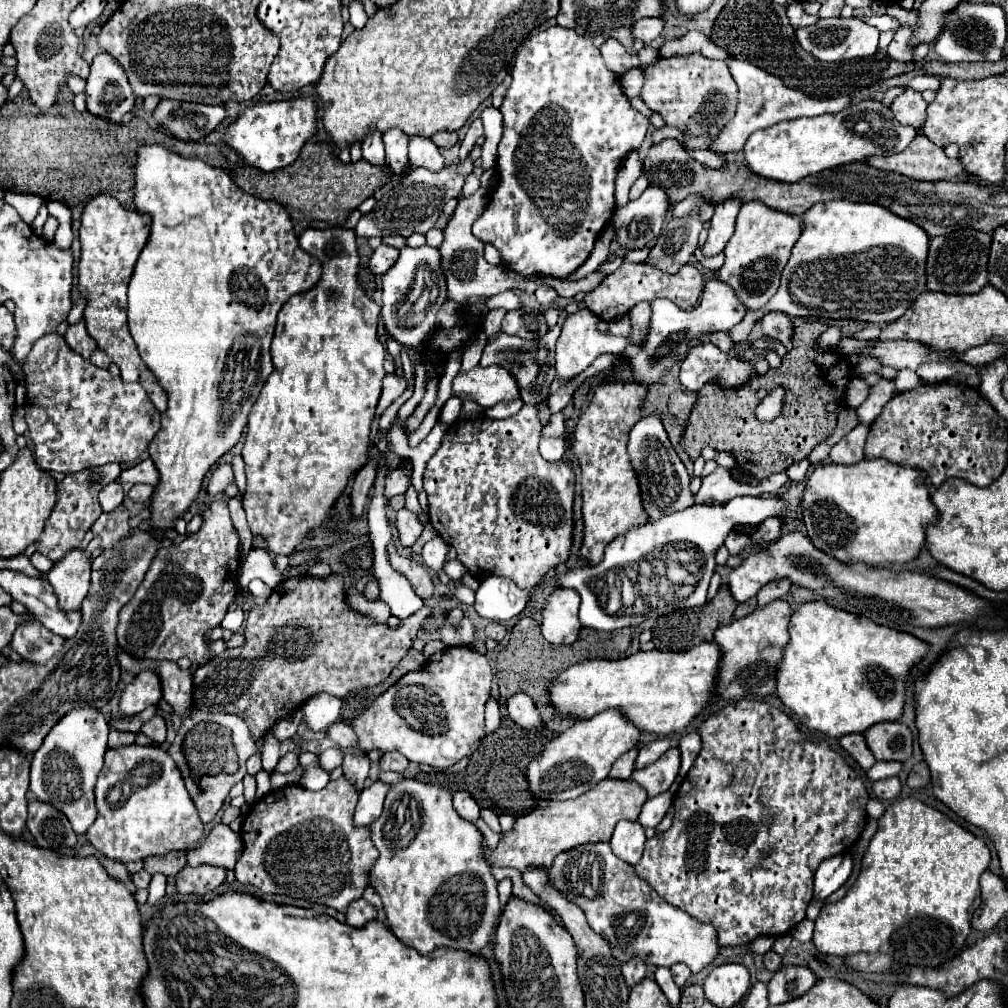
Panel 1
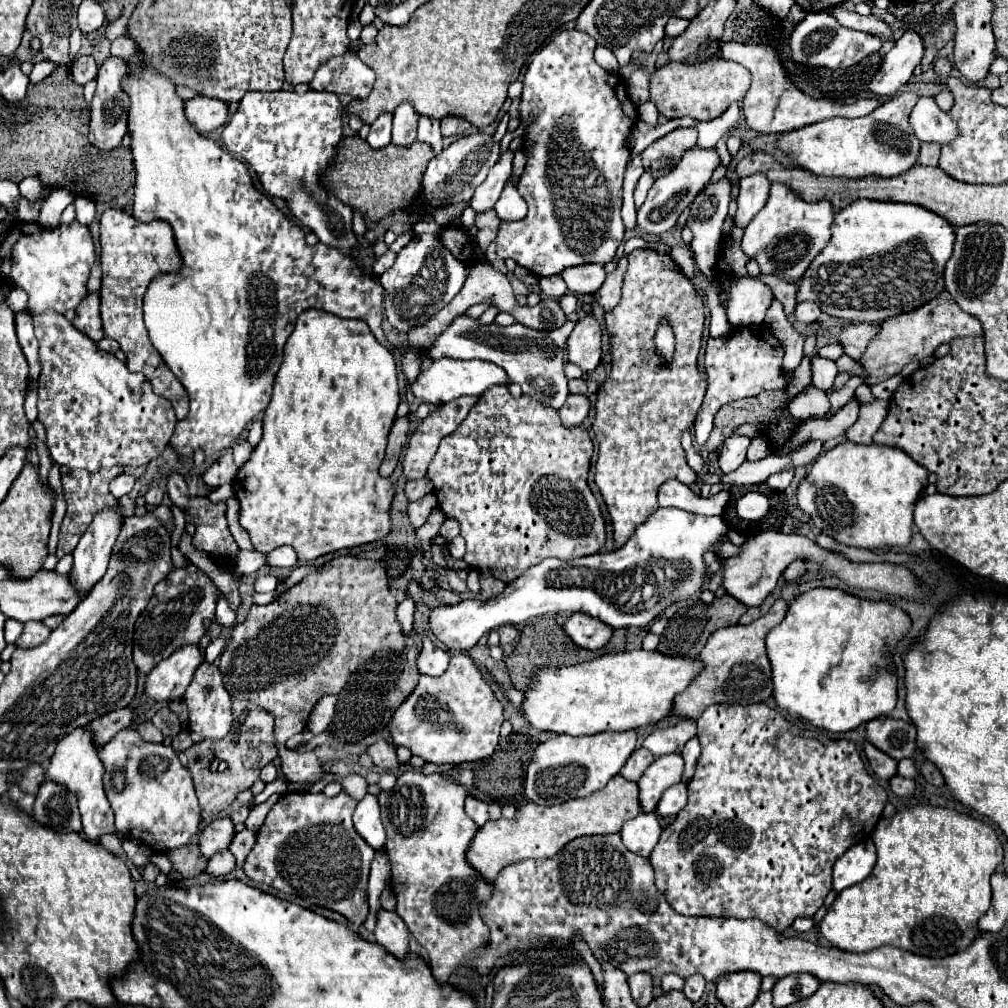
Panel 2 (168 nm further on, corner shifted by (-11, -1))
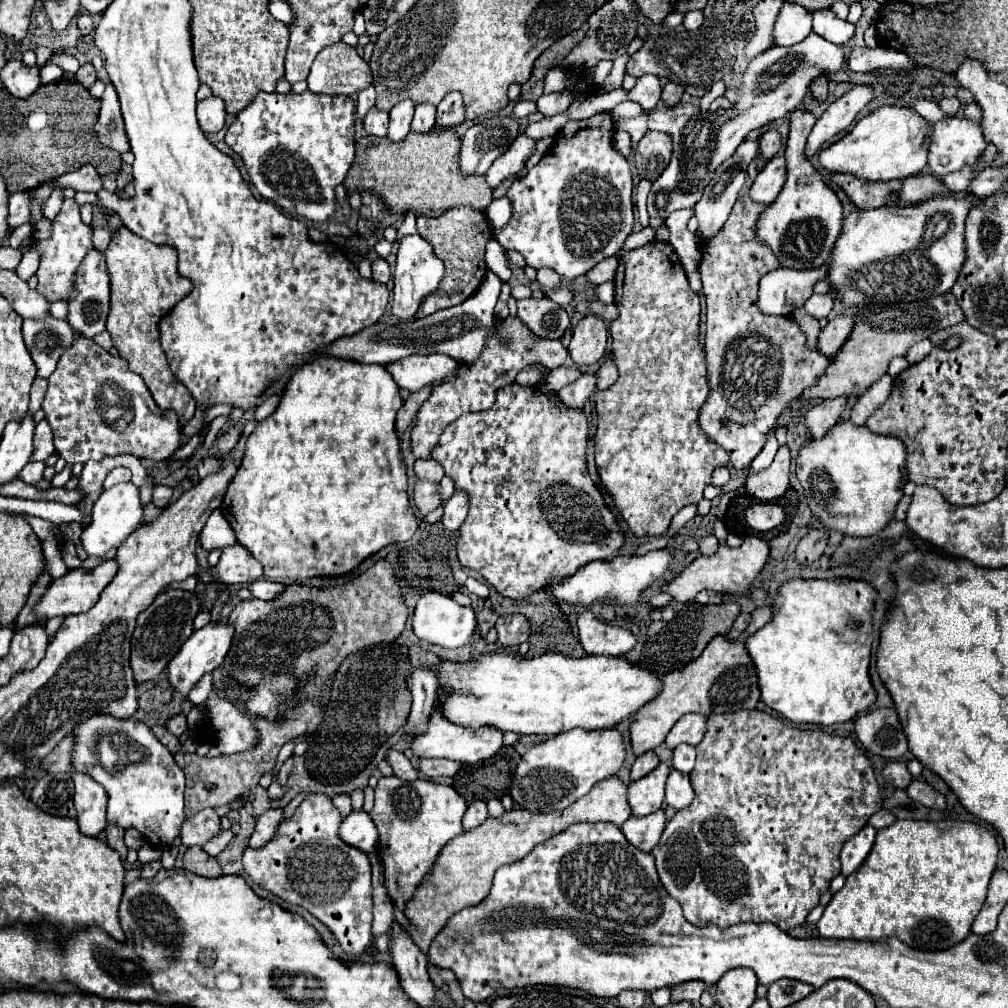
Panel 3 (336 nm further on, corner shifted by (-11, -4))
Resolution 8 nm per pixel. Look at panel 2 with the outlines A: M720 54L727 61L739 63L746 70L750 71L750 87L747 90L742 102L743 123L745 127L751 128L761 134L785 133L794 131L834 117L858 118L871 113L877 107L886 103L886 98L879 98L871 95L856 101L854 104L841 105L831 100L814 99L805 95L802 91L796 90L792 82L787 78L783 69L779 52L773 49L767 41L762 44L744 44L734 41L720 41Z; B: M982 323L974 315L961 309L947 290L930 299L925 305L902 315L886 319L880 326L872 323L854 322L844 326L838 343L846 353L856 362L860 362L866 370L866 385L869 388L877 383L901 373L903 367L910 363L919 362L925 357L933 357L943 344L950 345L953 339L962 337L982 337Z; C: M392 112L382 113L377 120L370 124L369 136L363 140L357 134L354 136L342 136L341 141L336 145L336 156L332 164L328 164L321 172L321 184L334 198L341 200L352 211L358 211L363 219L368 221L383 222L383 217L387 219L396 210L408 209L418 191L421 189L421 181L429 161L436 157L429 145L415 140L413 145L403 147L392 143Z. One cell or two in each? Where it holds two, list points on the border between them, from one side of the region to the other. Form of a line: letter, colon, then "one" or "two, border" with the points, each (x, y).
A: one
B: two, border (879, 327), (861, 355), (860, 361)
C: two, border (366, 140), (374, 148), (382, 148), (391, 144)

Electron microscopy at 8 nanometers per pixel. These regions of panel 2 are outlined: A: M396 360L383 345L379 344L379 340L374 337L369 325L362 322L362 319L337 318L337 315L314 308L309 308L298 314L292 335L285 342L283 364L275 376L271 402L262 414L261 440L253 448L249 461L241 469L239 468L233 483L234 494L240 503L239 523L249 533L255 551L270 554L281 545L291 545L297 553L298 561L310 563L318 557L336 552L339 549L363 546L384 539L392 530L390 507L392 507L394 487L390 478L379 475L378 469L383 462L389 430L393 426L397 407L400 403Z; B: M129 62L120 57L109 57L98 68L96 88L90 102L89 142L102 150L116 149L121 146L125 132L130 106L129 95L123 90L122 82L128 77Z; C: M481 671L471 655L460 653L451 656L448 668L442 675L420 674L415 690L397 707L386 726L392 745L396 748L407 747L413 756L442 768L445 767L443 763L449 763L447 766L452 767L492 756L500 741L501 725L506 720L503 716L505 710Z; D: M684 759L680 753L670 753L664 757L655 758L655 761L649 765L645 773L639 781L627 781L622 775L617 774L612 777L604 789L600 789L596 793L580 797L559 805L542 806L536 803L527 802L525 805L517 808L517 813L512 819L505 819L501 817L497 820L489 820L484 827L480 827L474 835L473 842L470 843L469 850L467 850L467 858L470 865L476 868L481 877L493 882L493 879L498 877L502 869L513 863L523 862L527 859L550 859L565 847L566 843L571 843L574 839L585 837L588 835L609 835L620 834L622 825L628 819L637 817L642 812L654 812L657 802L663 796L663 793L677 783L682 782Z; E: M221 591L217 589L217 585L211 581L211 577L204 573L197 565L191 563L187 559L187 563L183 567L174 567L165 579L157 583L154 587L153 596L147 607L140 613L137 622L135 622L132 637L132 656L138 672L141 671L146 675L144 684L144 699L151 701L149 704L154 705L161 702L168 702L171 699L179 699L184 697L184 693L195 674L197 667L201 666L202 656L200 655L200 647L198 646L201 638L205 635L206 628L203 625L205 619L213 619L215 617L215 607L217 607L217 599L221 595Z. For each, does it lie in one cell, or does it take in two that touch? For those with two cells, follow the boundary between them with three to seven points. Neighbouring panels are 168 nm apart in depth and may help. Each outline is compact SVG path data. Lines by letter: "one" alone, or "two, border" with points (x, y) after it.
A: one
B: one
C: one
D: two, border (636, 781), (639, 804), (642, 811)
E: two, border (197, 645), (190, 644), (175, 650), (167, 658), (163, 658), (147, 674)

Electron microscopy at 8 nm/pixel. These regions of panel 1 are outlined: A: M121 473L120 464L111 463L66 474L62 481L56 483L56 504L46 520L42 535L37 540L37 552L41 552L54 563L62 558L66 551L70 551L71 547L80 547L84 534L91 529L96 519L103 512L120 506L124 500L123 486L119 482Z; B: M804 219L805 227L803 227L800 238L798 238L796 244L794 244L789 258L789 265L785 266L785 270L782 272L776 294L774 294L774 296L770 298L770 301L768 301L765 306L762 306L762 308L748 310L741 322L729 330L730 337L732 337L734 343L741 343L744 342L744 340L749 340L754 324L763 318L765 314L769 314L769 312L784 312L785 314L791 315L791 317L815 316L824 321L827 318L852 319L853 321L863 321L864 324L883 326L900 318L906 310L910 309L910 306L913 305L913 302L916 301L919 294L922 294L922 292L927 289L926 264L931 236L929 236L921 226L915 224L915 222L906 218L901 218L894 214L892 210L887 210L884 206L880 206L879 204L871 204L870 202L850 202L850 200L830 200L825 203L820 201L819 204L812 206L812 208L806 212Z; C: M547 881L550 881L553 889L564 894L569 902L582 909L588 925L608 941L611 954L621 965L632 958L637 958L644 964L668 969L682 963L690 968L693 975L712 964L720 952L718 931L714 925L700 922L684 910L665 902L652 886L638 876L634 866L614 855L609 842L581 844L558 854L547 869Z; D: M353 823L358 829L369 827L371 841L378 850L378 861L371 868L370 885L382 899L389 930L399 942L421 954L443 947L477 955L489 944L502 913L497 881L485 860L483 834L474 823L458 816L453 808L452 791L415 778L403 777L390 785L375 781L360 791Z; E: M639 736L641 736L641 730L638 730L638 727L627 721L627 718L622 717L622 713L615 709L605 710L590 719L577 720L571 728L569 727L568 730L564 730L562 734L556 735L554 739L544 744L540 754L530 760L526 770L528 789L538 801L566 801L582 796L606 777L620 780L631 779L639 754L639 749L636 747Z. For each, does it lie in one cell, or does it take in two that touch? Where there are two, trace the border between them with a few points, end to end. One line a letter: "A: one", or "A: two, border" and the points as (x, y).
A: two, border (118, 481), (110, 481), (98, 492), (99, 504), (103, 511)
B: one
C: one
D: two, border (389, 785), (382, 802), (381, 812), (369, 826)
E: two, border (635, 747), (626, 751), (611, 766), (608, 773), (609, 776)

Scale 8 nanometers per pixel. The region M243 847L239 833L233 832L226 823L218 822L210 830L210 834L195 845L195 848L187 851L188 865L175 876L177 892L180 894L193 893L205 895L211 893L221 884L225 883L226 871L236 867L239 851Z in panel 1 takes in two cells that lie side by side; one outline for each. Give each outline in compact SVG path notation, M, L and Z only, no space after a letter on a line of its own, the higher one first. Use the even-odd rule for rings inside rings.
M221 821L210 830L210 834L195 845L195 848L187 851L188 865L212 865L226 870L234 869L242 847L239 833L233 832L230 826Z
M186 865L175 876L177 892L185 895L193 893L198 896L211 893L225 883L226 871L220 866L203 865L193 867Z

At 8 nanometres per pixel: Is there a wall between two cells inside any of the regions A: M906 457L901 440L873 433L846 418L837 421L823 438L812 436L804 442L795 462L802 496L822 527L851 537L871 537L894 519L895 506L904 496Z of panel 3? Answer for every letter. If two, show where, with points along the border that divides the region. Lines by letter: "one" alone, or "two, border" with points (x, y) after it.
A: one

